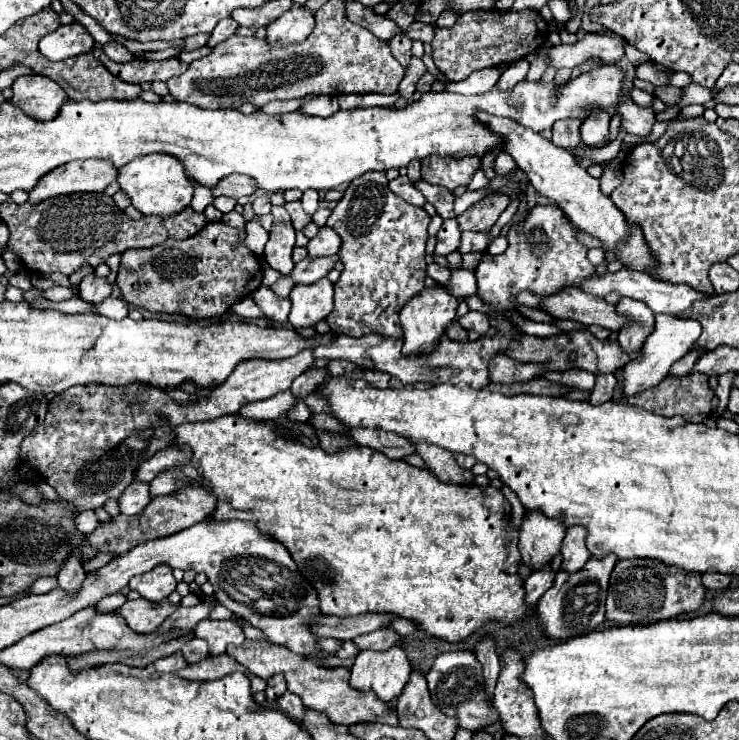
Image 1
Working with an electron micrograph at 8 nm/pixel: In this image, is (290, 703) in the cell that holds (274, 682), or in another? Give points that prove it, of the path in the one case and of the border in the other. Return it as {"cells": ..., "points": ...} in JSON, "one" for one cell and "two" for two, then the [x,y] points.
{"cells":"two","points":[[276,701],[277,698],[279,698],[279,696],[282,696],[288,689]]}

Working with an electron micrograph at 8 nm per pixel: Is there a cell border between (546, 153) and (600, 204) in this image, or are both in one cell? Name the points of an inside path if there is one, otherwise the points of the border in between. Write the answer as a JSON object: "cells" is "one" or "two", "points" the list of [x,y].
{"cells":"one","points":[[564,186]]}

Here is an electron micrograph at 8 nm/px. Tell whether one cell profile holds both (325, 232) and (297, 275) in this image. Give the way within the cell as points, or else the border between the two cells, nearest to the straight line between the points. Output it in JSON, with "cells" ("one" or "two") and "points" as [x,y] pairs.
{"cells":"two","points":[[308,255],[312,257],[323,257],[338,254]]}

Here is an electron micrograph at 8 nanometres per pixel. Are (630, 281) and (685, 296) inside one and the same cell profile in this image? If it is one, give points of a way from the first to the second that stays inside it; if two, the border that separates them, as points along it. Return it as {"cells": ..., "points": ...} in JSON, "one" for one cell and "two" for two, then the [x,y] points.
{"cells":"one","points":[[658,287]]}

